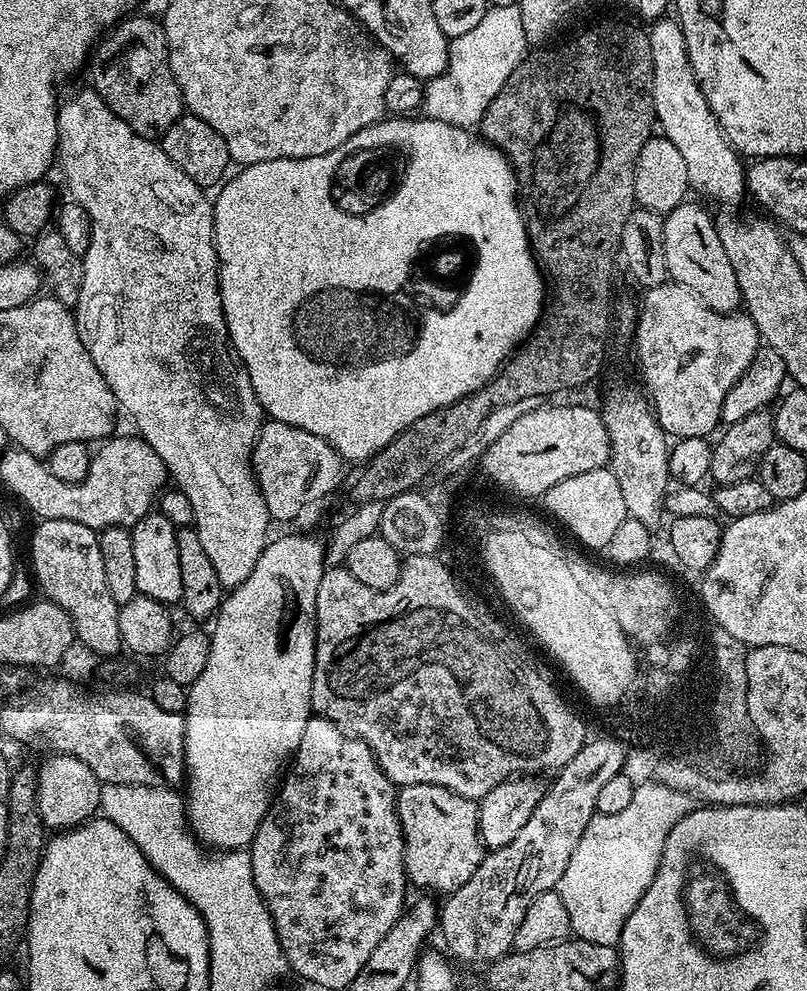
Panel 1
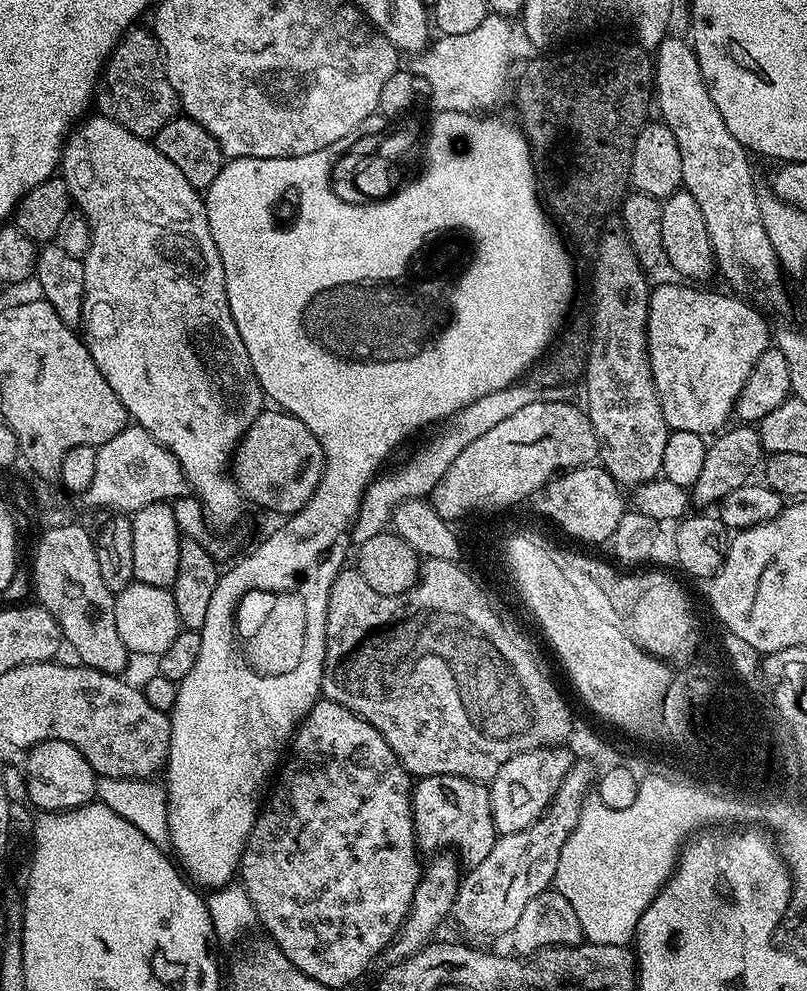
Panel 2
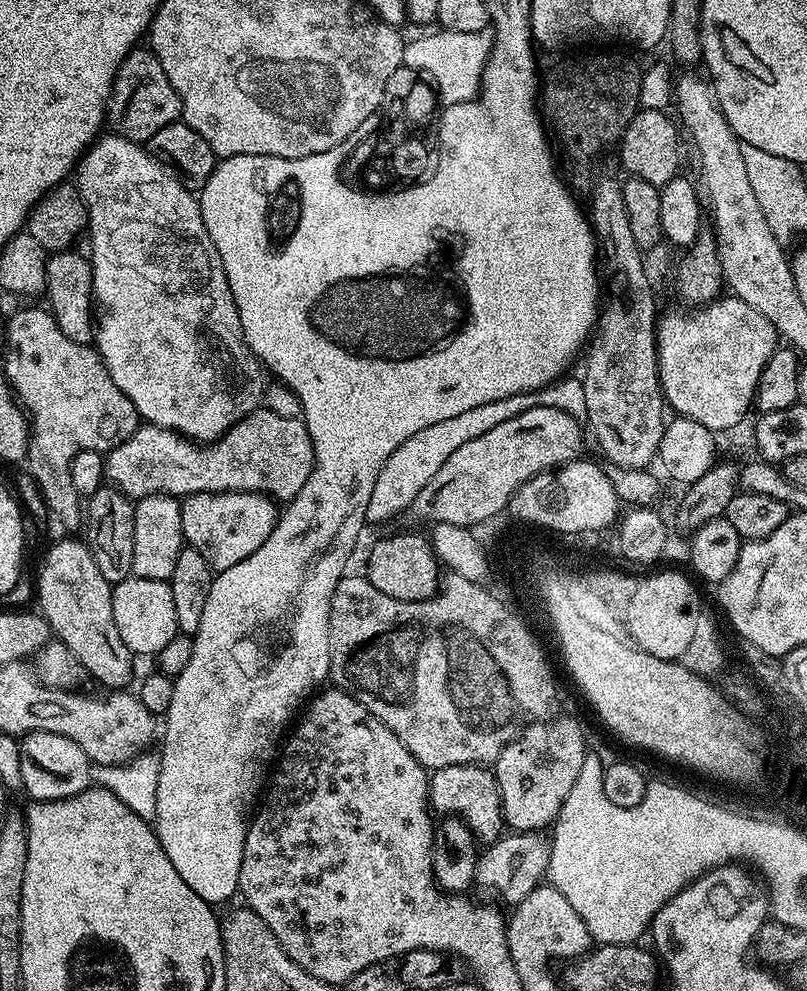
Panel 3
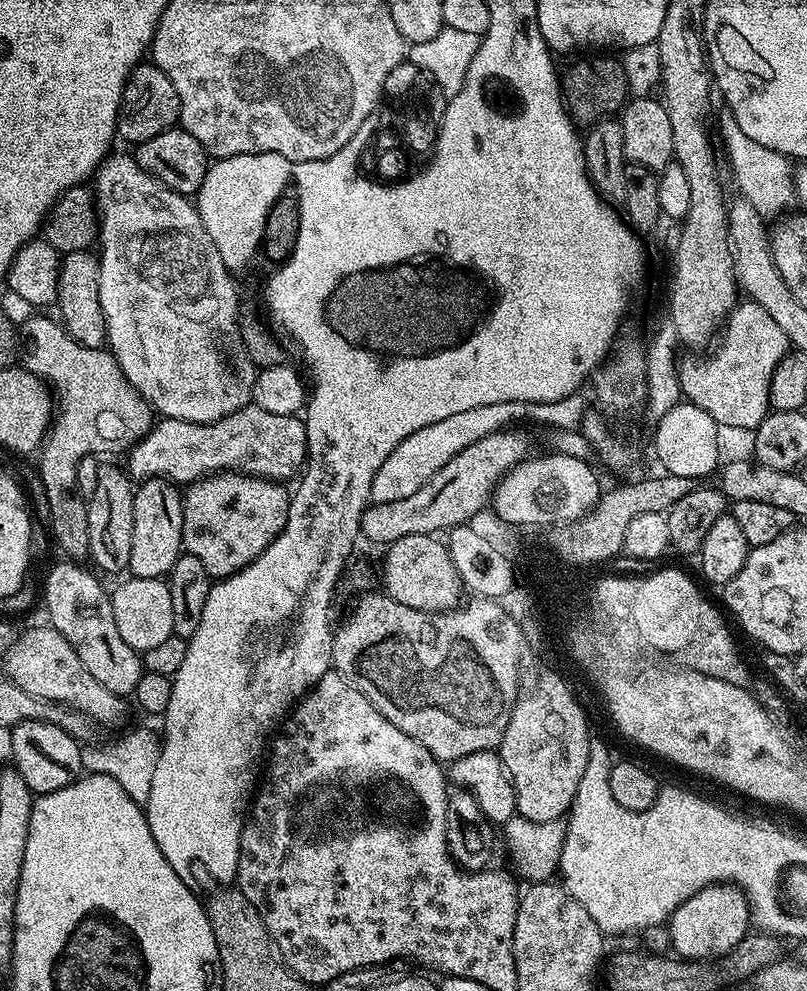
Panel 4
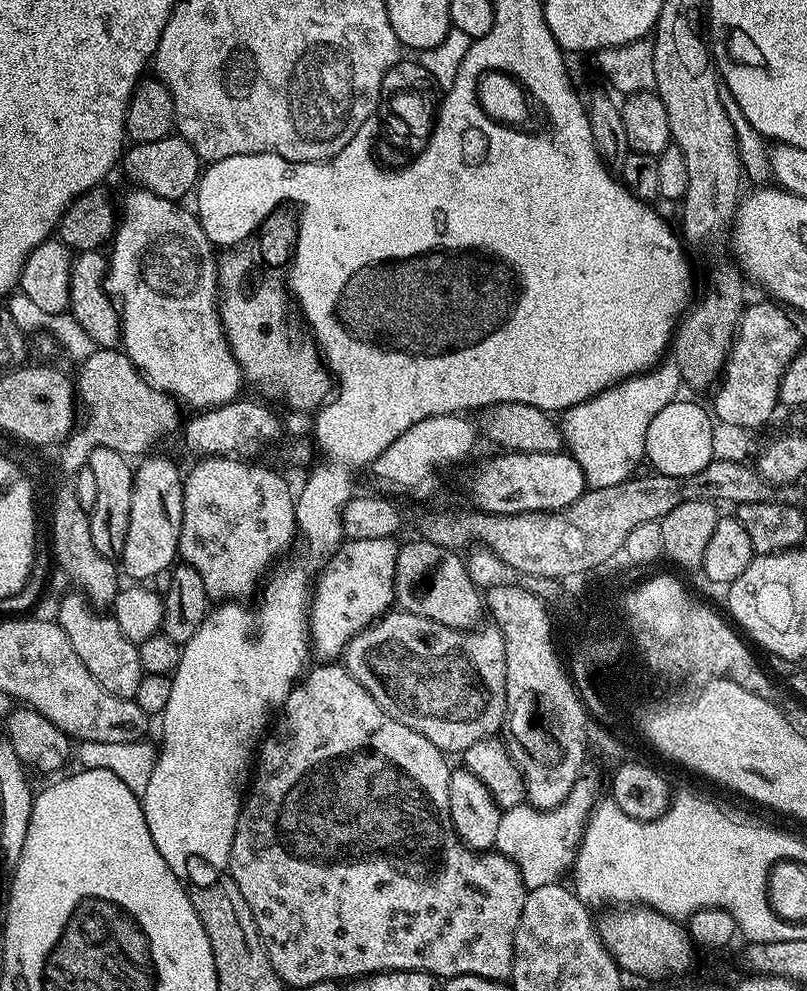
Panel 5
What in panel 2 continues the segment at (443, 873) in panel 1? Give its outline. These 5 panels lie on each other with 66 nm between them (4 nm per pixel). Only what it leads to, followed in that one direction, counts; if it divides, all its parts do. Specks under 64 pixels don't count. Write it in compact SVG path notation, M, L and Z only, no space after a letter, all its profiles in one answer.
M454 774L421 776L413 783L412 821L421 853L436 854L441 850L451 850L465 869L478 866L478 862L494 850L498 839L490 814L488 788L479 780L467 780Z

